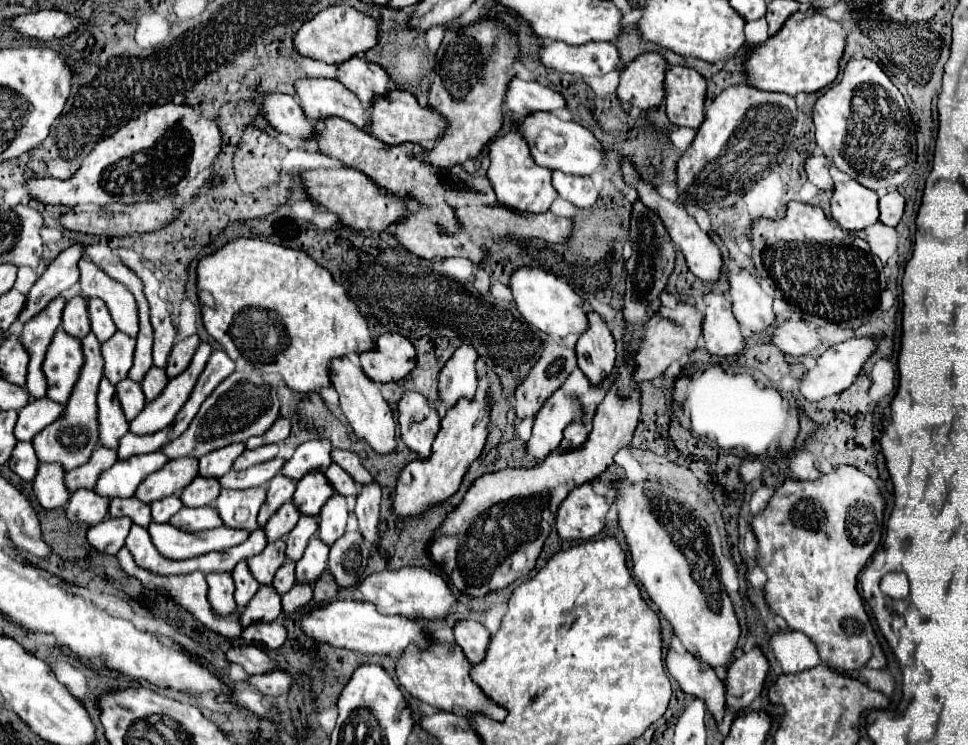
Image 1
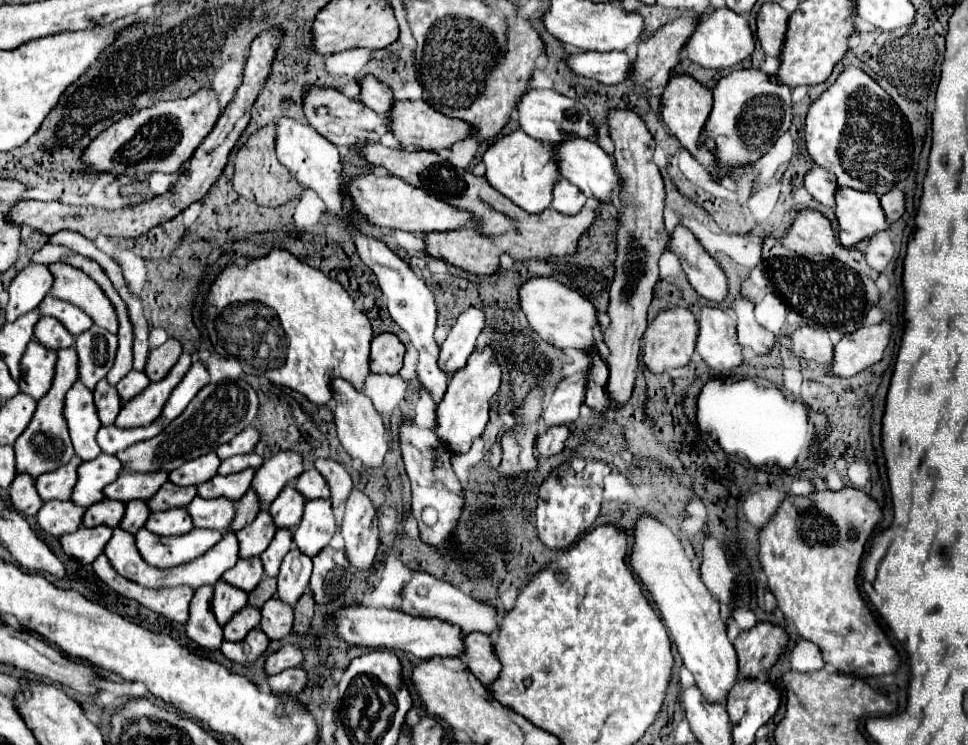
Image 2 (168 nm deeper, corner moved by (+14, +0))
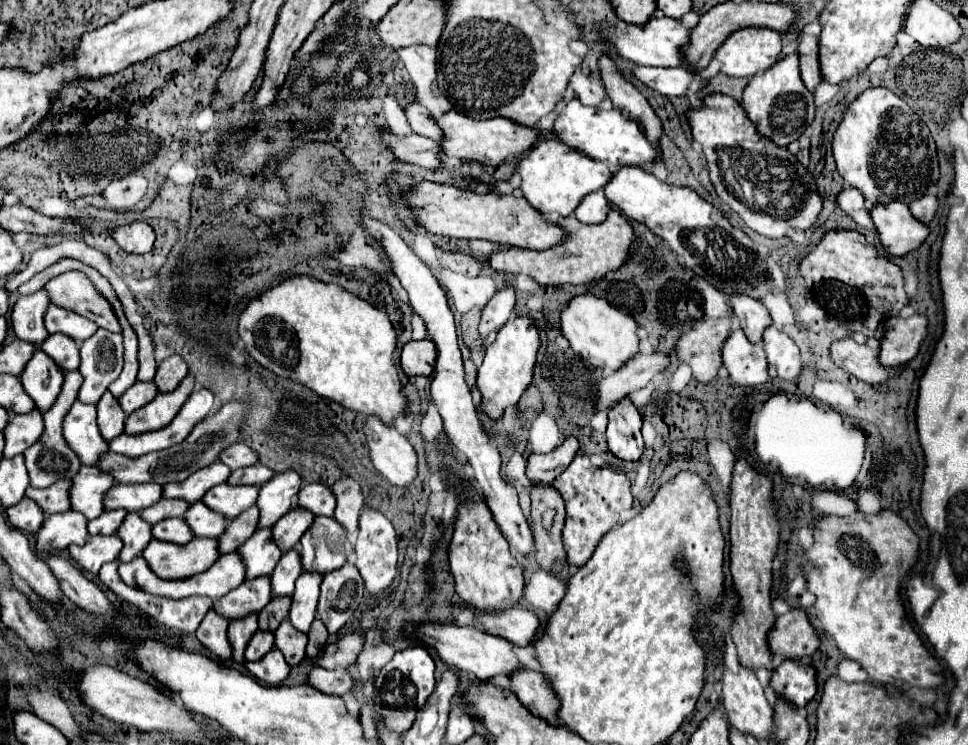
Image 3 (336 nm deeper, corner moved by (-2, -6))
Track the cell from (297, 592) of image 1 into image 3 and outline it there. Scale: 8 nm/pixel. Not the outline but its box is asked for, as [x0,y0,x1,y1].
[274,619,308,665]

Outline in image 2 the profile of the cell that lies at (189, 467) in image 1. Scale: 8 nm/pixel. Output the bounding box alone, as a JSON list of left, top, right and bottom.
[104,471,168,501]

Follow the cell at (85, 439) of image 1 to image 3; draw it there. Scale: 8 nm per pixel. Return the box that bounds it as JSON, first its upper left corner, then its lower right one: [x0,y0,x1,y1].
[24,371,82,487]

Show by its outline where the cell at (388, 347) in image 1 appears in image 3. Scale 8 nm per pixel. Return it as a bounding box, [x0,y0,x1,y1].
[400,341,436,377]

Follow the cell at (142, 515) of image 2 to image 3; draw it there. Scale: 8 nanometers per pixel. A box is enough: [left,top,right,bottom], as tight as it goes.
[116,513,152,561]

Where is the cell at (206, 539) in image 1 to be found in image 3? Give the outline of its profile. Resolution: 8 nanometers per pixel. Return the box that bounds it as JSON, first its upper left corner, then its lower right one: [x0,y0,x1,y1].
[142,537,220,579]

